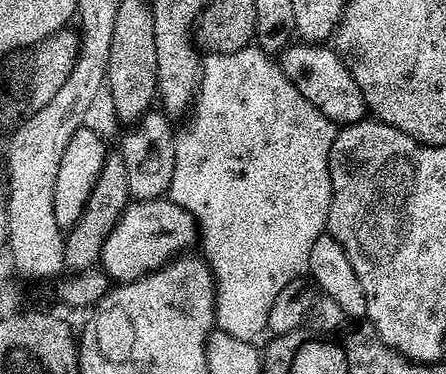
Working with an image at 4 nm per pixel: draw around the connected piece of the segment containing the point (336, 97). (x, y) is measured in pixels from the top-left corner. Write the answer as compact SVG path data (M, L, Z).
M292 43L281 53L281 67L289 82L293 82L299 93L309 102L313 102L313 106L317 106L317 110L321 110L321 114L325 114L325 118L329 118L332 124L356 124L368 115L369 109L365 98L353 74L343 65L334 47Z

